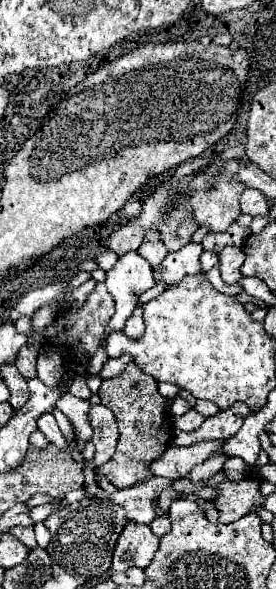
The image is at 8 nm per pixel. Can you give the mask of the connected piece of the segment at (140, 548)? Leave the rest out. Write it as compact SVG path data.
M126 521L126 529L122 529L114 547L110 571L126 571L130 567L144 569L152 561L158 541L160 539L150 531L148 525Z

